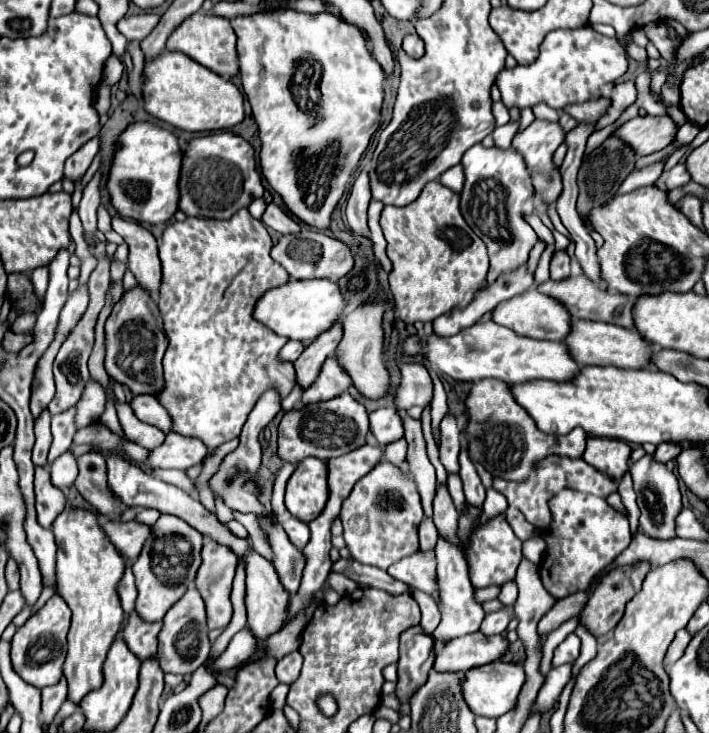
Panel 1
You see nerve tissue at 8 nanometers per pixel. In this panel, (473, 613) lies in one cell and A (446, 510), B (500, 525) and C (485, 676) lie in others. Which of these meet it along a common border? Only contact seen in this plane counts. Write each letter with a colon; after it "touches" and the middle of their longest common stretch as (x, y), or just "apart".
A: touches (449, 540)
B: touches (467, 566)
C: apart

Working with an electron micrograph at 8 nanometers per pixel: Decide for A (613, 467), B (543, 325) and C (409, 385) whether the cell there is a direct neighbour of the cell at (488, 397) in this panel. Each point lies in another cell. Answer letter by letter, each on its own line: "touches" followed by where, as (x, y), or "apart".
A: touches (585, 447)
B: apart
C: apart

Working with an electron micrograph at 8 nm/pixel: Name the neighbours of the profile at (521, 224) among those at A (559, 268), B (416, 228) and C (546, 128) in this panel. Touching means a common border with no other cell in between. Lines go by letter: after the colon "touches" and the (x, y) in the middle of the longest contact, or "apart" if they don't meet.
A: apart
B: touches (476, 235)
C: touches (529, 168)

